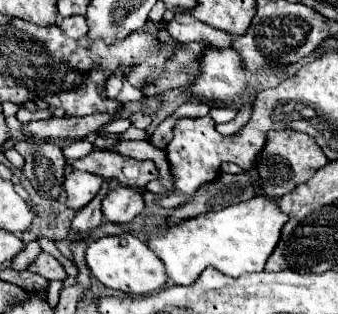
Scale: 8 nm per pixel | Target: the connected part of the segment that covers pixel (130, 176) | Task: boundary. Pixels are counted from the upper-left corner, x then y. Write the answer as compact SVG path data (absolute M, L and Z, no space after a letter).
M93 150L85 158L69 160L67 162L73 170L83 170L101 178L117 178L125 186L137 186L145 188L147 182L157 178L157 168L153 162L145 160L133 160L127 156L121 156L117 152L105 152L105 150Z

